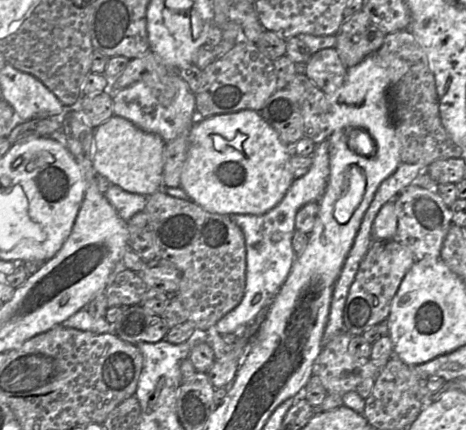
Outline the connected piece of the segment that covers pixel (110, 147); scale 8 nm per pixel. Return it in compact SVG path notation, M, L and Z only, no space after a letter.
M113 115L94 131L94 167L100 175L110 181L111 185L148 197L164 188L165 147L166 142L158 134L146 132L131 121Z

